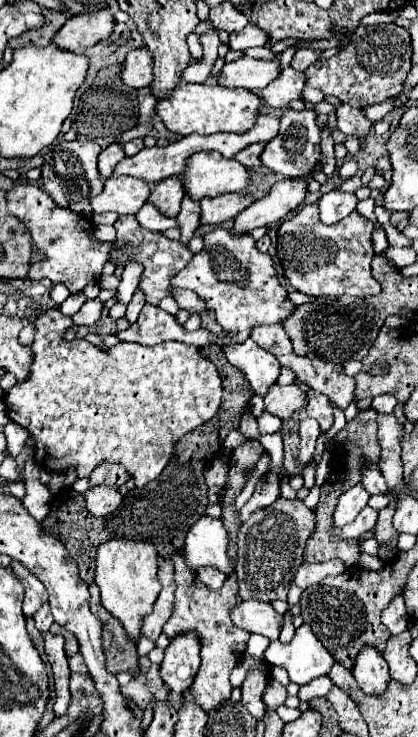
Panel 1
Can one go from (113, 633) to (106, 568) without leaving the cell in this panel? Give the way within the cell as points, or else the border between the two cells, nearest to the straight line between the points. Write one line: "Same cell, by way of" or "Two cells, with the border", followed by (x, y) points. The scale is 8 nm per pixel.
Two cells, with the border (93, 582), (99, 587), (102, 605), (116, 619), (121, 621), (121, 626), (124, 626), (128, 635), (137, 642)

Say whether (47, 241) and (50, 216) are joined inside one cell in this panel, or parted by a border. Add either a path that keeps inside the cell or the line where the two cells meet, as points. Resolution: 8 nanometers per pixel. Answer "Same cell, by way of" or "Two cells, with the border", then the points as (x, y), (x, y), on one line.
Same cell, by way of (48, 229)

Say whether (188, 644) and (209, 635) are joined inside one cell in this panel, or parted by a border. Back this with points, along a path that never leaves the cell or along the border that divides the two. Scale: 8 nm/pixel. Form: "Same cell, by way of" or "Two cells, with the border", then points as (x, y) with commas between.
Two cells, with the border (171, 640), (191, 630), (200, 638), (201, 662), (191, 688)

